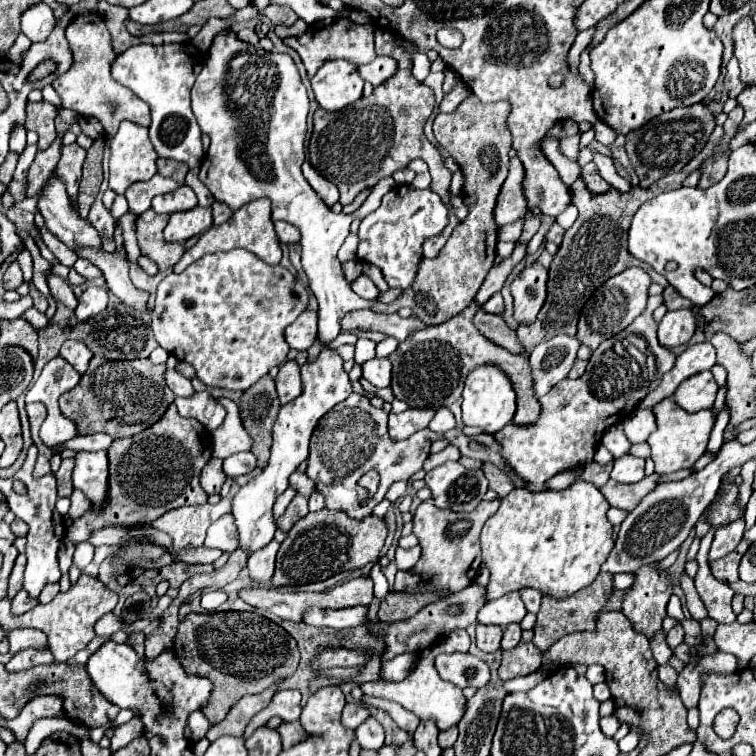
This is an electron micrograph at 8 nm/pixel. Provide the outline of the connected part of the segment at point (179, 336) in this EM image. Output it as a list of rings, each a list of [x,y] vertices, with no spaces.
[[[230,250],[230,252],[216,252],[216,254],[210,254],[210,256],[202,256],[200,260],[196,260],[192,266],[188,266],[182,274],[174,274],[170,272],[158,286],[158,292],[156,292],[156,306],[152,310],[152,322],[150,322],[150,328],[152,328],[152,334],[156,338],[156,342],[168,350],[172,356],[176,356],[178,360],[184,360],[188,364],[194,366],[196,370],[196,378],[200,382],[204,382],[206,386],[212,386],[212,388],[224,388],[224,390],[240,390],[244,392],[246,388],[250,388],[256,380],[260,380],[262,376],[268,374],[268,370],[272,366],[280,366],[286,362],[286,354],[288,354],[288,342],[284,338],[284,330],[288,324],[294,322],[294,318],[298,318],[298,314],[308,306],[308,290],[284,268],[284,266],[270,266],[262,260],[258,260],[258,256],[254,256],[252,252],[248,250]]]

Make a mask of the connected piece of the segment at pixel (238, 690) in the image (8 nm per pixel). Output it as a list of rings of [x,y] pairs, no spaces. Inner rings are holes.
[[[192,612],[178,624],[172,652],[174,650],[186,674],[208,678],[214,684],[210,698],[202,708],[202,714],[210,724],[224,720],[228,710],[242,696],[260,694],[276,680],[292,676],[300,660],[296,640],[276,622],[252,612]]]

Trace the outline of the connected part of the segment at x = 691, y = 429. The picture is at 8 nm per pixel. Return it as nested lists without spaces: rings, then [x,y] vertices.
[[[672,398],[662,400],[654,410],[656,410],[658,428],[656,428],[656,432],[652,432],[648,436],[648,444],[652,448],[652,460],[656,464],[656,472],[668,474],[668,472],[676,472],[680,468],[694,466],[694,462],[706,452],[708,438],[714,428],[714,422],[716,422],[714,412],[708,408],[708,410],[690,414],[690,412],[682,410]]]

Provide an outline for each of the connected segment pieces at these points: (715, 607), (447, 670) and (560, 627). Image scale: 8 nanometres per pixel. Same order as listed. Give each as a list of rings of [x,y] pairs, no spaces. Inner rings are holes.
[[[710,528],[708,534],[702,538],[700,542],[700,550],[698,550],[698,564],[700,564],[700,570],[696,574],[696,590],[708,610],[708,616],[712,616],[716,622],[720,624],[728,624],[730,620],[734,620],[736,616],[730,614],[732,612],[732,588],[722,584],[720,580],[716,580],[710,572],[710,564],[708,564],[708,550],[710,550],[710,544],[714,540],[714,534],[716,534],[716,528]]]
[[[440,654],[436,658],[436,670],[444,680],[450,680],[458,688],[474,686],[480,688],[490,678],[490,668],[486,662],[472,654]]]
[[[600,572],[596,576],[596,580],[586,586],[586,590],[580,590],[578,594],[574,594],[574,598],[566,598],[562,602],[550,598],[550,596],[542,596],[542,606],[538,612],[538,620],[534,626],[534,646],[540,648],[540,652],[546,652],[558,638],[576,632],[576,630],[592,630],[594,628],[594,618],[598,612],[604,610],[604,606],[608,604],[610,596],[614,594],[612,588],[612,574],[610,572]]]

